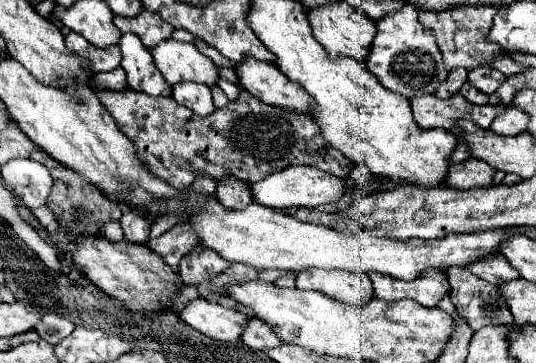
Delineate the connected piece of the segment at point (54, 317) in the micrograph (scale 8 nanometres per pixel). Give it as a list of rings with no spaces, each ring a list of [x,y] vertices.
[[[45,313],[41,317],[41,323],[37,323],[35,329],[39,331],[39,337],[43,341],[55,345],[57,341],[65,339],[75,329],[75,325],[57,313]]]

